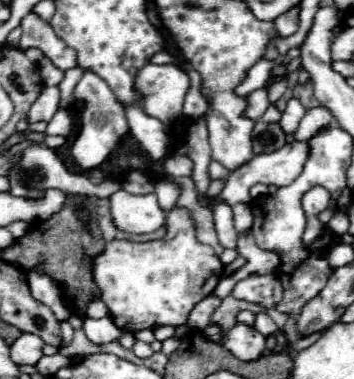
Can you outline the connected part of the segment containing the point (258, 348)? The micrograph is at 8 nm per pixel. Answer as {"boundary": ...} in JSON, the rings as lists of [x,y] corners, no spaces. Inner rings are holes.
{"boundary":[[[239,323],[231,331],[225,333],[223,347],[229,349],[237,359],[243,359],[243,361],[259,359],[259,355],[263,355],[267,349],[265,337],[259,335],[257,329],[251,329]]]}

